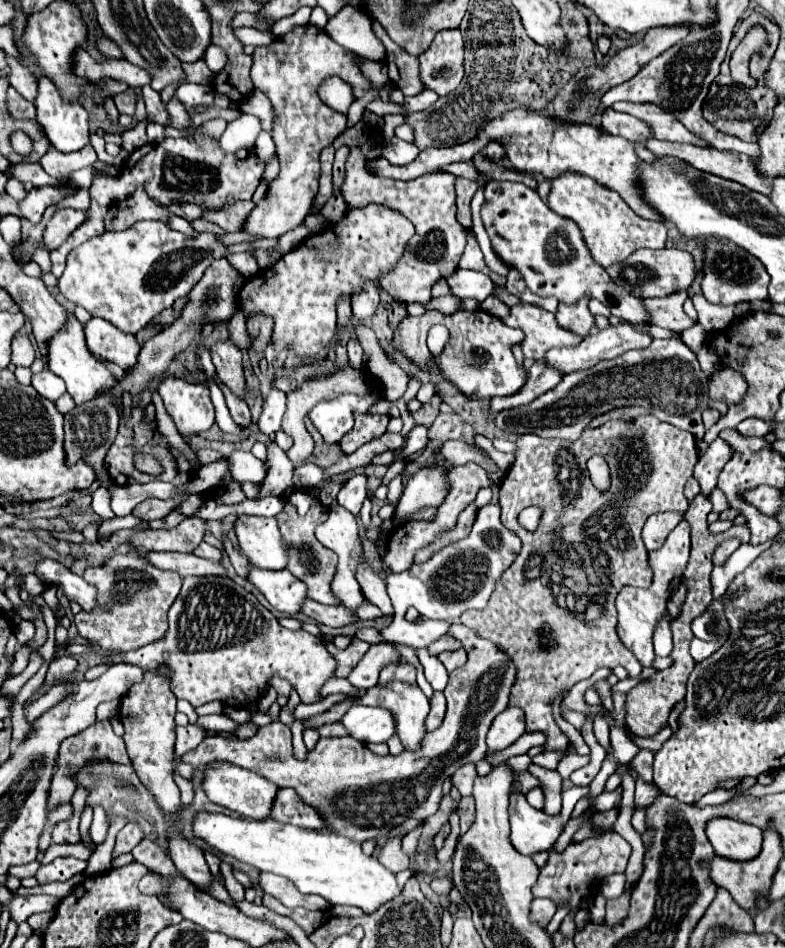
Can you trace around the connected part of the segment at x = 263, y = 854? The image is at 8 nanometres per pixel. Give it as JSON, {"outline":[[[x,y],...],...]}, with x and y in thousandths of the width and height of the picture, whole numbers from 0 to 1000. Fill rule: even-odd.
{"outline":[[[255,857],[247,867],[247,880],[265,888],[270,897],[298,903],[334,920],[362,924],[372,928],[382,941],[405,943],[425,956],[443,954],[461,958],[466,964],[476,964],[489,951],[497,951],[512,941],[504,932],[502,920],[489,916],[479,905],[466,903],[459,888],[448,888],[428,878],[387,876],[352,865],[326,867],[316,863]]]}

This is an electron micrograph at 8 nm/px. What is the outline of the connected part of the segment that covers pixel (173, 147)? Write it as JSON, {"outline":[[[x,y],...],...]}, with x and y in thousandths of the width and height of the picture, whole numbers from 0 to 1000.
{"outline":[[[255,137],[250,139],[245,150],[229,148],[229,150],[186,152],[166,162],[166,177],[158,177],[153,181],[153,186],[120,188],[120,192],[115,196],[117,215],[112,219],[112,232],[102,241],[97,241],[74,264],[69,264],[64,268],[66,289],[71,293],[76,293],[89,264],[97,262],[99,257],[130,247],[130,230],[138,224],[140,213],[163,209],[171,203],[171,198],[176,198],[176,196],[186,196],[189,207],[206,217],[214,217],[222,213],[245,213],[245,215],[257,217],[260,222],[285,222],[303,211],[318,211],[331,194],[334,181],[336,181],[336,171],[329,167],[326,154],[308,156],[303,160],[290,162],[278,154],[275,146],[257,141]]]}

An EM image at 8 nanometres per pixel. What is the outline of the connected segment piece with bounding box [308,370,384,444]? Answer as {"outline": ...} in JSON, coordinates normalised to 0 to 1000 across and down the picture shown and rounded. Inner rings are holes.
{"outline":[[[461,390],[464,397],[469,399],[469,405],[471,405],[471,416],[466,418],[456,418],[456,416],[433,416],[423,422],[413,422],[413,424],[405,424],[395,435],[392,435],[392,441],[397,443],[397,447],[403,449],[403,454],[410,458],[410,462],[420,468],[425,466],[433,466],[433,462],[446,456],[446,451],[451,449],[451,439],[448,439],[448,432],[456,432],[461,437],[471,435],[471,430],[476,426],[482,426],[484,422],[489,422],[489,416],[484,416],[479,409],[482,409],[482,403],[479,399],[469,392],[469,390]]]}

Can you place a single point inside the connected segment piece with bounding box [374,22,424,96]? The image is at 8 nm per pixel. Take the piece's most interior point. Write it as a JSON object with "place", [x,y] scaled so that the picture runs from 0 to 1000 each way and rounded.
{"place":[513,73]}

